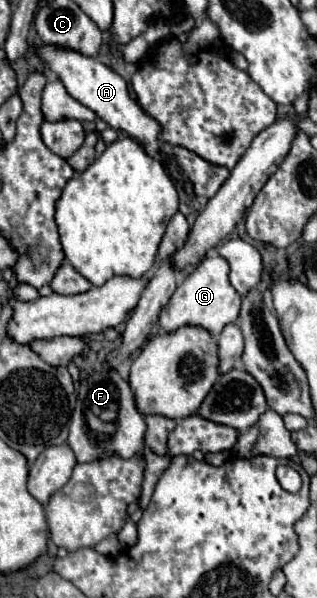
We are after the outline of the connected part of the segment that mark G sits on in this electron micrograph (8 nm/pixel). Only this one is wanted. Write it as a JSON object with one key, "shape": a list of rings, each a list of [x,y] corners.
{"shape":[[[211,255],[205,257],[193,271],[183,279],[183,283],[175,289],[171,295],[167,307],[159,315],[159,325],[167,333],[177,331],[179,327],[193,325],[193,327],[203,327],[207,329],[213,337],[217,337],[225,325],[235,323],[241,307],[241,297],[239,293],[231,287],[229,283],[229,265],[223,257]]]}

